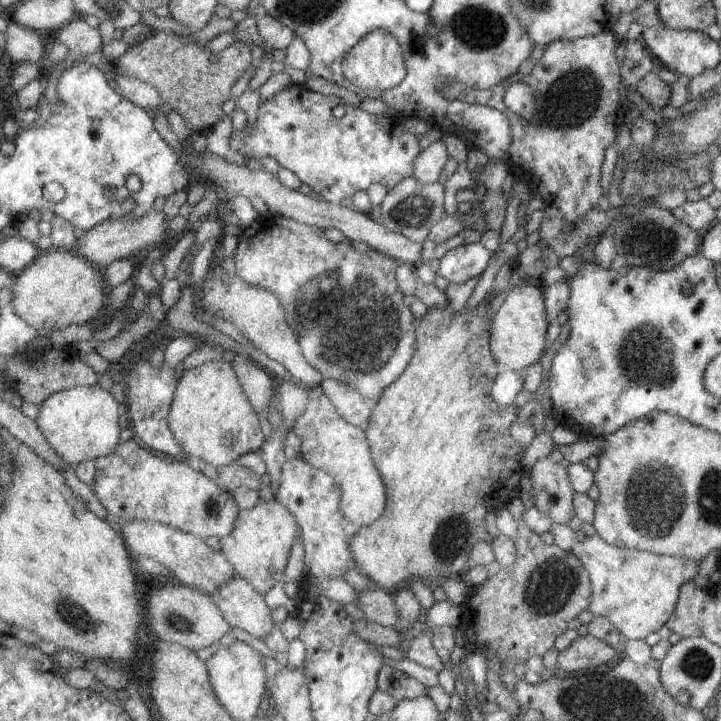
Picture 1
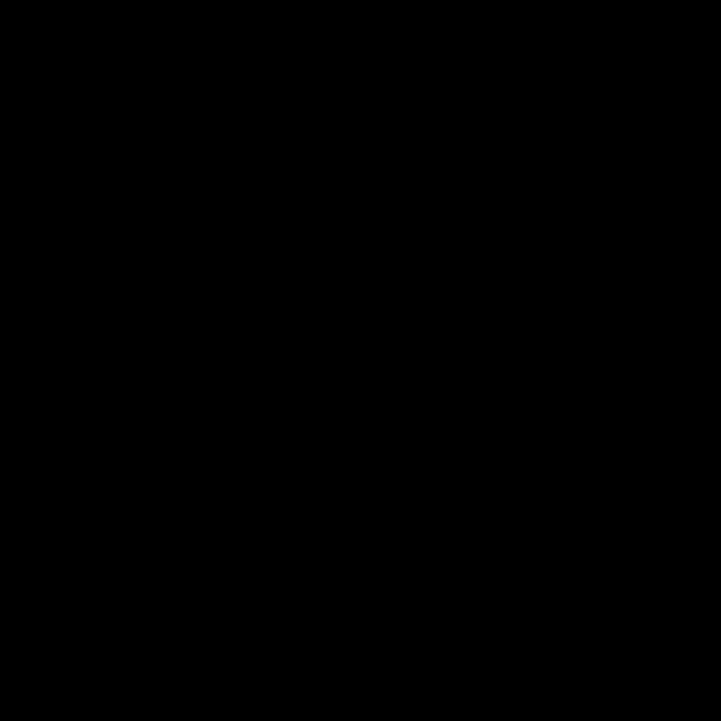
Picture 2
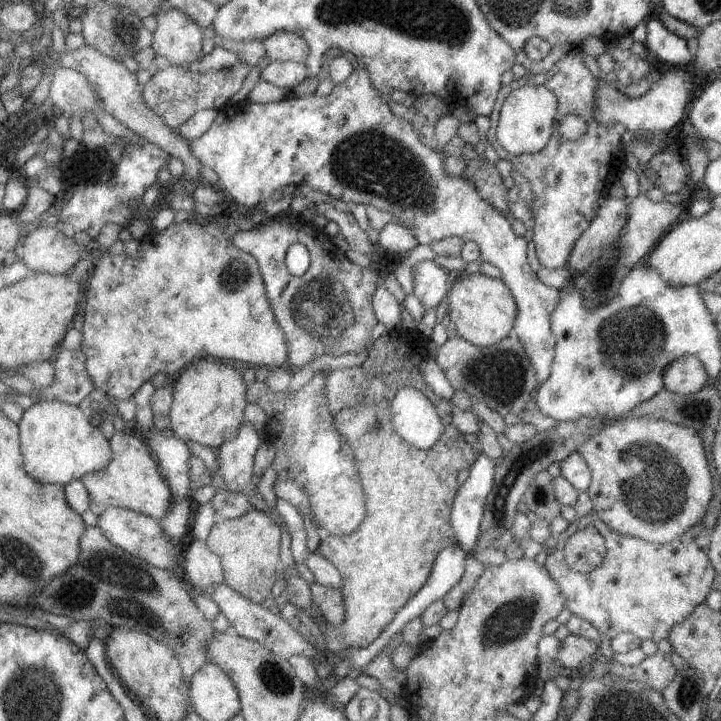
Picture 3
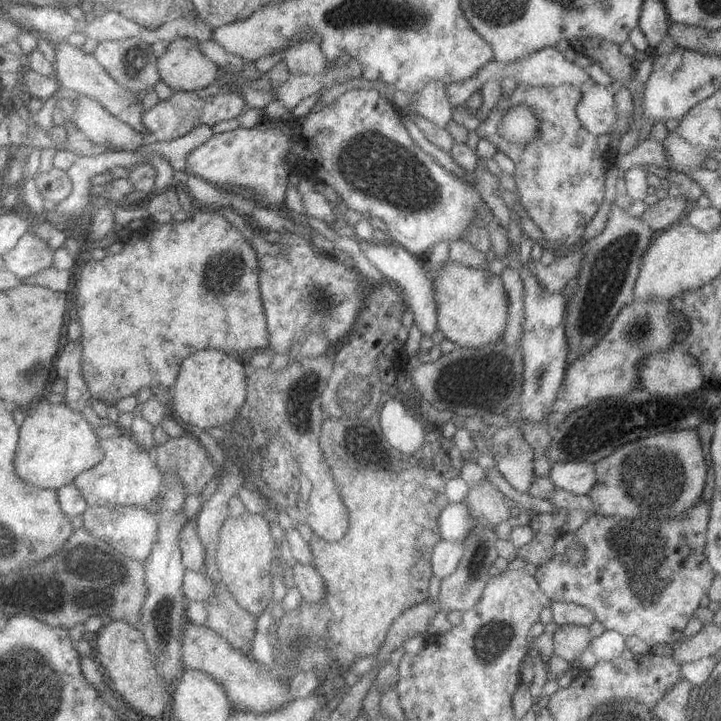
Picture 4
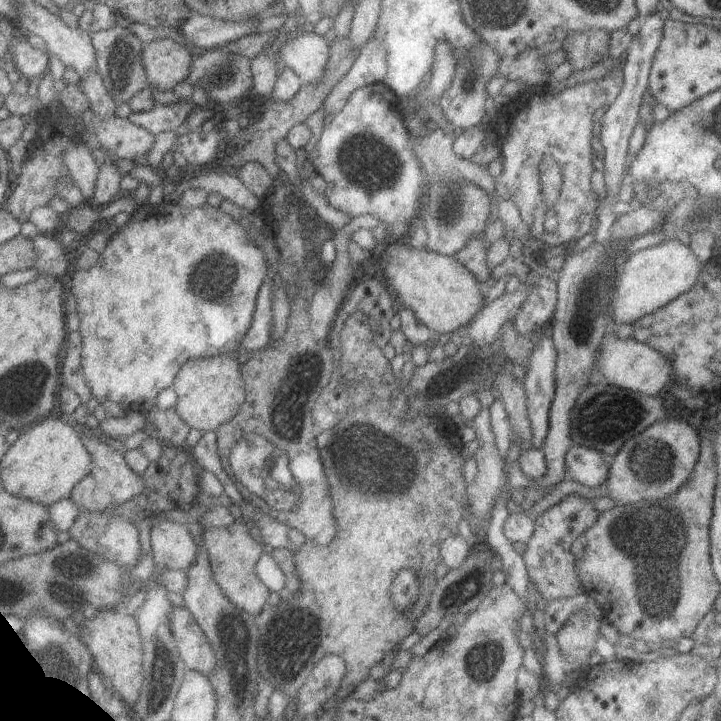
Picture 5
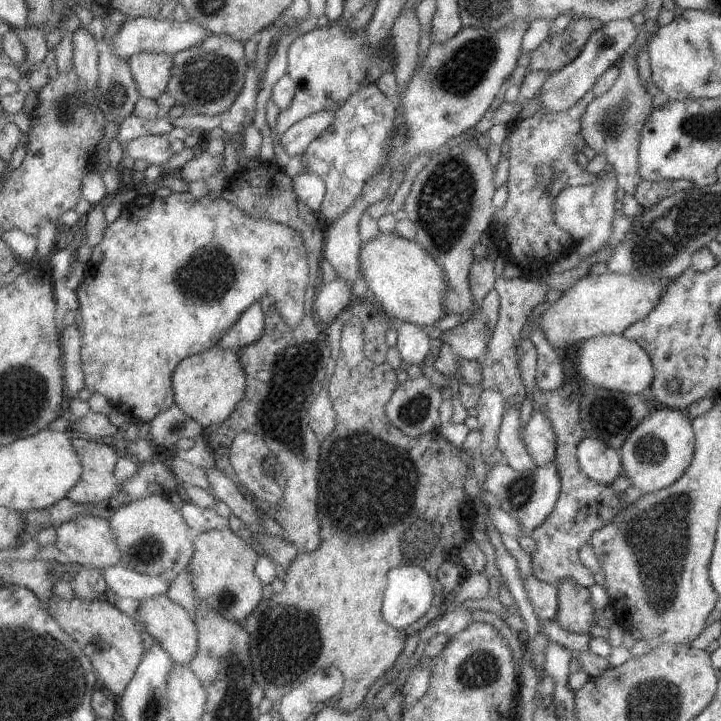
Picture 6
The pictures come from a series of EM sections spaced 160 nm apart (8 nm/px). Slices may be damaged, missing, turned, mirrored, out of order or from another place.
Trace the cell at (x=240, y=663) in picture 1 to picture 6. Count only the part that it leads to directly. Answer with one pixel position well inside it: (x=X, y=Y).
(x=187, y=698)

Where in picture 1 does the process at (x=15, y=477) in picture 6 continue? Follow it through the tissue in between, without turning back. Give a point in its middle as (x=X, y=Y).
(x=80, y=424)

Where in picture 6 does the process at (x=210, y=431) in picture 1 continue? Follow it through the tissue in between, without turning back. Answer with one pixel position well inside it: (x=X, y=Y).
(x=207, y=387)

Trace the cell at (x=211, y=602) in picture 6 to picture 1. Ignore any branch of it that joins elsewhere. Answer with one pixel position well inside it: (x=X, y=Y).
(x=258, y=548)

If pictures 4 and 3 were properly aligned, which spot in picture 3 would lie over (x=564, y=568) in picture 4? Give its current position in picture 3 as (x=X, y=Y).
(x=569, y=567)

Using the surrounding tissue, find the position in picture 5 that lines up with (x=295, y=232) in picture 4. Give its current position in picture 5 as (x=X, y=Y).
(x=293, y=232)

